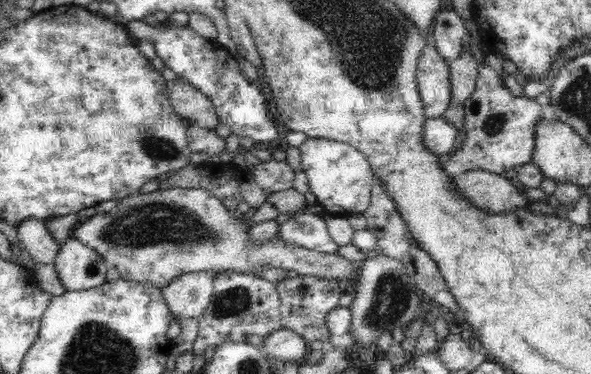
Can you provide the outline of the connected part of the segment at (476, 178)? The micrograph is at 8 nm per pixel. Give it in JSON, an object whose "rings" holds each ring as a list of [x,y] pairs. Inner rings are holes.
{"rings":[[[484,170],[463,172],[454,176],[461,195],[474,204],[476,208],[486,212],[512,212],[516,208],[524,208],[528,200],[511,181]]]}

